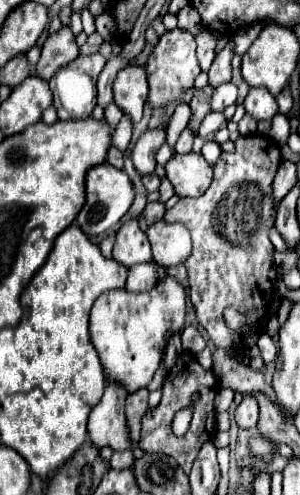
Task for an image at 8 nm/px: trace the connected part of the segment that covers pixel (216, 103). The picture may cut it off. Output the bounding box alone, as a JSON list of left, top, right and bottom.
[211,83,237,111]

